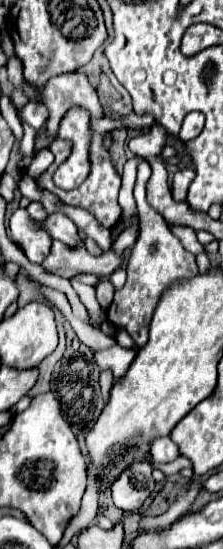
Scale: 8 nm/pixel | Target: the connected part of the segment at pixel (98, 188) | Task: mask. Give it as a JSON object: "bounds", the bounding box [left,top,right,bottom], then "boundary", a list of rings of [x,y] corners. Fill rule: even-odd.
{"bounds":[42,112,154,228],"boundary":[[[130,112],[130,114],[120,116],[120,118],[108,118],[108,116],[104,116],[104,118],[92,118],[90,122],[92,122],[92,124],[90,124],[90,130],[92,130],[90,158],[92,158],[92,160],[90,160],[90,174],[88,174],[88,178],[82,182],[80,188],[70,190],[70,192],[60,190],[60,188],[54,186],[52,174],[56,172],[56,168],[58,168],[58,166],[70,156],[70,152],[72,152],[72,142],[62,140],[62,138],[54,138],[54,140],[48,144],[48,150],[56,156],[56,160],[54,160],[54,164],[48,168],[48,172],[42,176],[42,186],[44,186],[48,192],[56,194],[62,204],[80,206],[80,208],[92,212],[92,214],[96,216],[96,220],[98,220],[104,228],[114,228],[114,226],[120,222],[120,216],[122,216],[122,208],[120,208],[120,204],[118,204],[118,200],[116,200],[116,198],[118,198],[118,190],[120,190],[120,176],[118,176],[118,172],[116,172],[116,168],[114,168],[114,164],[112,164],[110,150],[104,146],[104,134],[114,132],[114,130],[122,130],[122,128],[146,130],[146,128],[150,128],[150,126],[154,124],[154,118],[152,118],[150,114],[136,114],[136,112]]]}

